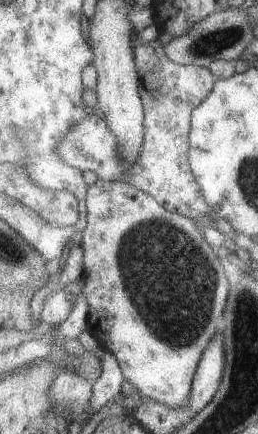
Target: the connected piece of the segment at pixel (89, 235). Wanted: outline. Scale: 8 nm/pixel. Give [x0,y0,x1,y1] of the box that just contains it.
[81,178,231,408]

